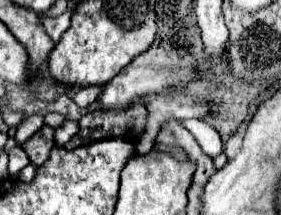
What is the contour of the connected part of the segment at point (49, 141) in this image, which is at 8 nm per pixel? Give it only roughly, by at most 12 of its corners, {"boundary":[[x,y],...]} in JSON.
{"boundary":[[43,126],[25,144],[31,164],[49,158],[53,128]]}

